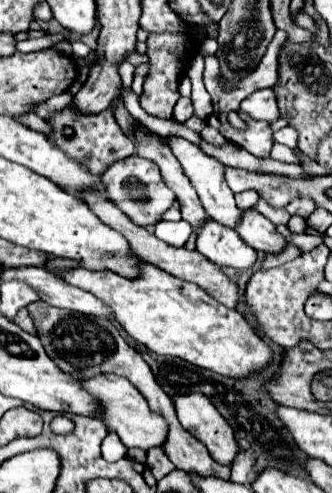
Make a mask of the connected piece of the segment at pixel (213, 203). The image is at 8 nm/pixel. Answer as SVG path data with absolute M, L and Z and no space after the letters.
M169 135L169 137L165 137L165 139L167 139L167 143L169 143L173 155L179 159L179 163L181 163L181 167L183 167L187 179L191 179L191 183L193 183L193 187L195 187L195 191L197 191L197 195L199 195L199 199L201 199L201 203L203 203L207 215L209 215L211 219L219 221L221 225L233 229L233 227L237 225L239 217L241 217L241 211L239 211L237 205L235 205L233 191L231 191L229 185L225 183L225 165L219 163L215 157L205 155L199 145L191 143L191 141L187 141L187 139L179 137L179 135Z

